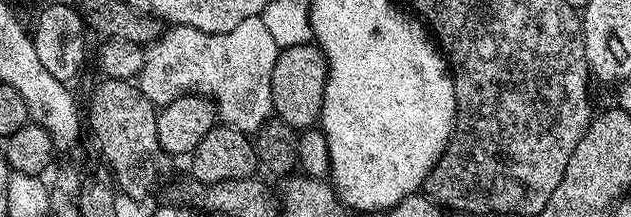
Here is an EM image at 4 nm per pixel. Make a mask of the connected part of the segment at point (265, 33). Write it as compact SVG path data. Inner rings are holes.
M263 17L242 20L242 24L221 34L198 32L198 28L189 26L172 26L165 29L153 42L147 43L138 85L146 100L150 100L157 108L178 100L178 96L202 94L216 103L218 118L223 125L252 136L273 117L270 76L274 72L274 60L280 52L281 47L274 44Z

